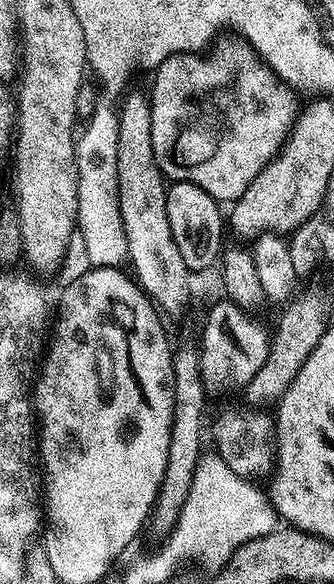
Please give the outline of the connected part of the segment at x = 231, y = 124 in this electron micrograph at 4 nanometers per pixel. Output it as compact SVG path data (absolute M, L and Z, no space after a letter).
M223 35L223 36L231 36L231 37L223 37L223 38L221 38L221 39L220 39L220 41L219 41L219 42L217 42L217 41L218 41L218 40L216 40L216 41L215 41L215 42L214 42L214 44L212 44L212 45L211 45L211 46L210 46L210 48L208 48L208 49L207 49L207 50L206 50L206 51L194 51L194 52L191 52L191 53L179 53L179 54L173 54L173 55L172 55L172 57L170 57L170 58L169 58L169 59L165 59L165 60L164 60L164 61L162 61L162 63L161 63L161 64L159 64L159 66L157 66L157 68L156 68L156 69L155 69L155 70L154 70L154 73L153 73L153 76L155 76L155 82L153 82L153 83L152 83L152 85L151 85L151 89L150 89L150 88L149 88L149 100L150 100L150 103L151 103L151 130L152 130L152 131L153 131L153 155L154 155L154 156L155 156L155 158L156 158L156 159L157 159L157 163L158 163L158 164L159 164L159 169L160 169L160 171L161 171L161 172L163 172L163 176L164 176L164 178L166 178L166 180L167 180L167 181L168 181L168 182L171 182L171 183L174 183L174 182L176 182L176 181L184 181L184 182L185 182L185 183L193 183L193 184L194 184L194 185L196 185L196 186L197 186L197 187L201 187L201 191L209 191L209 195L213 195L213 199L214 199L214 200L215 200L215 201L218 201L218 202L220 202L220 203L234 203L234 201L235 201L235 200L236 200L236 199L238 199L238 198L239 198L239 197L240 197L240 196L241 196L241 195L242 195L242 193L243 193L243 192L244 192L244 191L245 191L245 187L249 187L249 183L253 183L253 179L257 179L257 175L258 175L258 174L259 174L259 173L260 173L260 172L261 172L261 171L262 171L262 170L263 170L263 169L264 169L264 167L265 167L265 166L266 166L266 165L268 165L268 163L269 163L269 162L270 162L270 161L272 161L272 160L273 160L273 159L274 159L274 158L275 158L275 157L276 157L276 156L278 156L278 154L279 154L279 151L280 151L280 149L282 149L282 147L283 147L283 145L284 145L284 143L285 143L285 142L287 142L287 137L288 137L288 136L290 136L290 134L291 134L291 129L292 129L292 128L294 128L294 126L295 126L295 123L296 123L296 121L297 121L297 120L298 120L298 118L299 118L299 116L300 116L300 114L301 114L301 106L300 106L300 107L299 107L299 97L300 97L300 94L299 94L299 93L298 93L298 92L296 92L296 90L295 90L295 89L294 89L294 88L292 88L292 86L289 86L289 85L287 85L287 84L286 84L286 82L284 82L284 81L282 81L282 79L280 79L280 77L278 77L278 75L277 75L277 74L276 74L276 73L274 73L274 71L273 71L273 70L271 70L271 69L270 69L270 68L269 68L269 66L268 66L268 65L266 65L266 63L264 63L264 62L263 62L263 58L262 58L262 57L260 57L260 56L259 56L259 53L258 53L258 52L257 52L257 51L256 51L256 50L255 50L255 48L254 48L254 47L252 47L252 46L251 46L251 44L250 44L250 43L248 43L248 41L247 41L247 40L246 40L246 39L244 39L244 38L243 38L243 37L240 37L240 36L238 36L238 35Z

